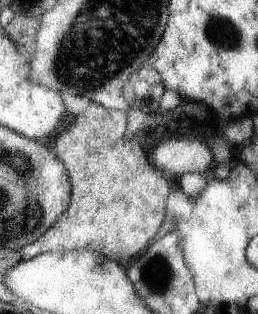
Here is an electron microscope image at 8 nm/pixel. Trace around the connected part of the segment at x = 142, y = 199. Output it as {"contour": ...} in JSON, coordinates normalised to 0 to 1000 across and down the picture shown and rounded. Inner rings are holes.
{"contour":[[[353,322],[333,350],[295,369],[279,401],[213,439],[202,475],[252,529],[275,592],[271,637],[252,675],[155,758],[74,793],[85,825],[109,828],[186,799],[240,806],[287,793],[349,793],[442,834],[492,844],[593,768],[640,701],[647,624],[678,576],[636,561],[628,541],[578,513],[523,433],[508,443],[484,436],[492,369],[488,354],[426,350]]]}

